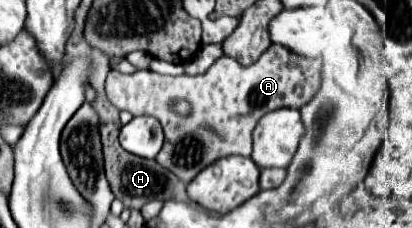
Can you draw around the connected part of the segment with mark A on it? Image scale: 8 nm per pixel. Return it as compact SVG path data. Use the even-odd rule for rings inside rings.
M271 45L255 63L241 65L237 59L219 57L201 75L157 75L151 71L137 71L131 75L109 71L105 91L109 101L131 115L153 115L161 121L165 131L165 145L155 157L159 165L175 171L175 175L189 183L205 167L227 155L251 155L253 129L257 121L279 107L301 109L321 87L319 59L299 57L283 45ZM175 99L185 99L191 105L189 115L179 115L173 109Z

